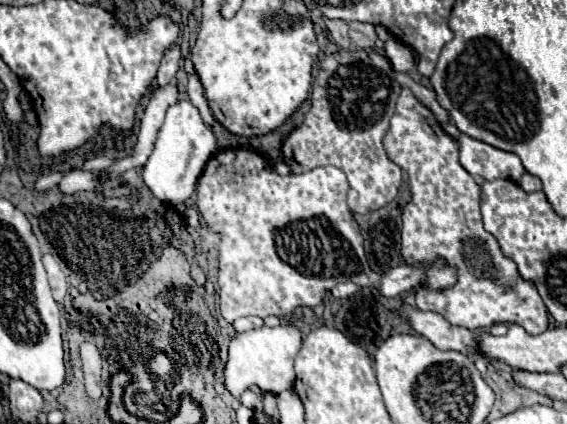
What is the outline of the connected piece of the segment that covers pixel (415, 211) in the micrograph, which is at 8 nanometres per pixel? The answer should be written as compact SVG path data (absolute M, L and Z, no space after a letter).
M403 88L399 94L395 114L391 116L391 126L383 138L383 146L387 156L407 172L409 186L411 186L411 198L405 202L401 210L403 260L407 264L423 264L423 266L431 266L435 260L443 260L445 266L451 266L457 270L457 282L447 290L431 290L431 288L419 286L415 292L417 308L437 312L445 316L453 326L463 326L467 330L485 330L493 324L507 322L507 324L523 326L533 336L545 332L549 326L549 312L535 284L521 278L517 264L501 252L497 238L483 228L481 212L479 212L481 188L477 180L459 164L459 142L441 128L433 112L425 108L409 88Z

